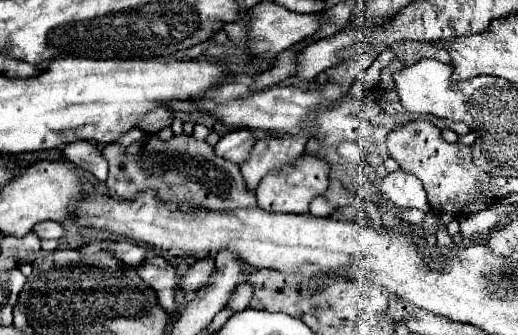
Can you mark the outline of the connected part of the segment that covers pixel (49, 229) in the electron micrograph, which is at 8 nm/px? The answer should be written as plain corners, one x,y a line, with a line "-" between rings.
45,221
45,223
39,223
37,227
33,227
37,231
37,235
41,239
61,239
65,229
61,223
55,223
55,221

